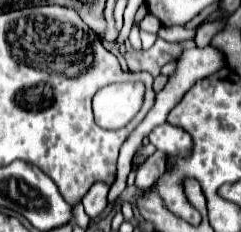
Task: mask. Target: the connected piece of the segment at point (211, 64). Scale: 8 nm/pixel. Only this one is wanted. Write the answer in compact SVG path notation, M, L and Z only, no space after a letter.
M209 45L209 47L205 47L205 49L191 47L191 49L187 49L187 51L181 53L181 57L179 57L179 61L177 61L177 67L175 67L173 75L169 75L167 85L155 95L155 103L153 103L151 111L147 113L147 117L139 123L139 127L127 137L127 141L125 141L123 147L121 147L119 161L117 161L117 179L115 179L115 183L113 183L111 191L109 191L109 201L115 201L115 199L121 195L121 191L125 189L125 179L127 179L127 175L129 175L129 171L131 171L131 159L133 159L135 151L141 147L141 141L143 141L157 125L165 123L167 111L183 97L183 93L187 93L189 87L193 87L193 83L197 83L199 79L203 79L203 77L207 77L207 75L213 75L213 73L219 71L223 65L225 65L225 55L223 55L221 49L217 49L217 47L213 47L213 45Z

